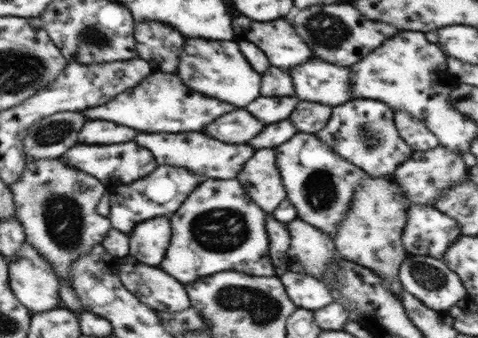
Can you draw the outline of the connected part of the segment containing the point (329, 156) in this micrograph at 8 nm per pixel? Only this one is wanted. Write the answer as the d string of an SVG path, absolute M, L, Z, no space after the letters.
M299 132L275 150L286 197L295 205L297 216L327 233L334 242L338 226L366 172L335 154L316 134Z

